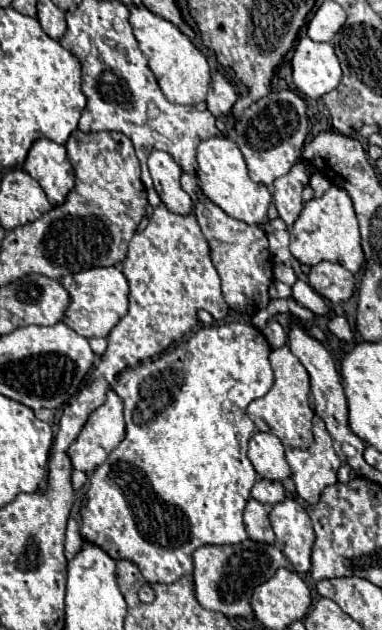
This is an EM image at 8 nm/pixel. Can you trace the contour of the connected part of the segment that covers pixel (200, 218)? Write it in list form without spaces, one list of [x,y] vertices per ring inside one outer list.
[[[211,201],[197,203],[193,213],[211,249],[211,261],[221,277],[221,289],[223,289],[225,303],[233,311],[245,317],[251,317],[259,309],[265,309],[269,303],[267,289],[273,281],[269,243],[267,243],[265,233],[257,225],[247,225],[243,221],[229,217],[223,209],[219,209]]]

